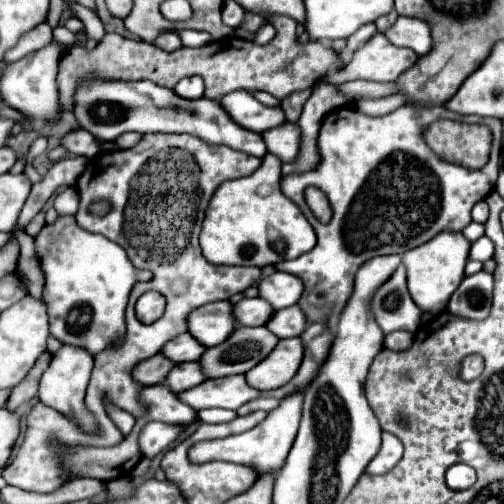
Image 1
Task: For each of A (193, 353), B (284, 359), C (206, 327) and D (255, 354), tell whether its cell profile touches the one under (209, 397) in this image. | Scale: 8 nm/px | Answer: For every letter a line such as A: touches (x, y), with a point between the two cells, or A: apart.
A: apart
B: touches (250, 383)
C: apart
D: touches (226, 375)

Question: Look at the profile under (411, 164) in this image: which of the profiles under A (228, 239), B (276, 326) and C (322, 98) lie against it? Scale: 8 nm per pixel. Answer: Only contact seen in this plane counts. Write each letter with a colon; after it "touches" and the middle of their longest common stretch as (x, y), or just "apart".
A: touches (305, 218)
B: touches (303, 312)
C: touches (315, 142)

